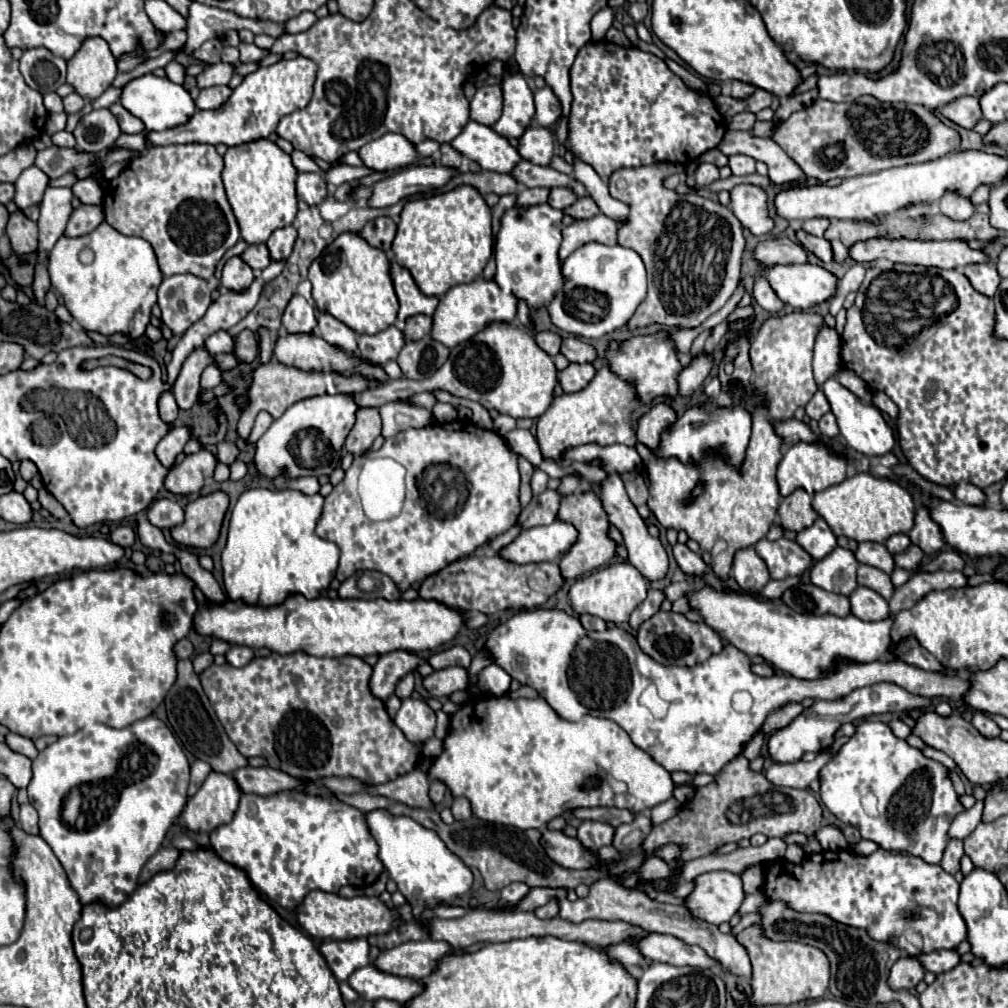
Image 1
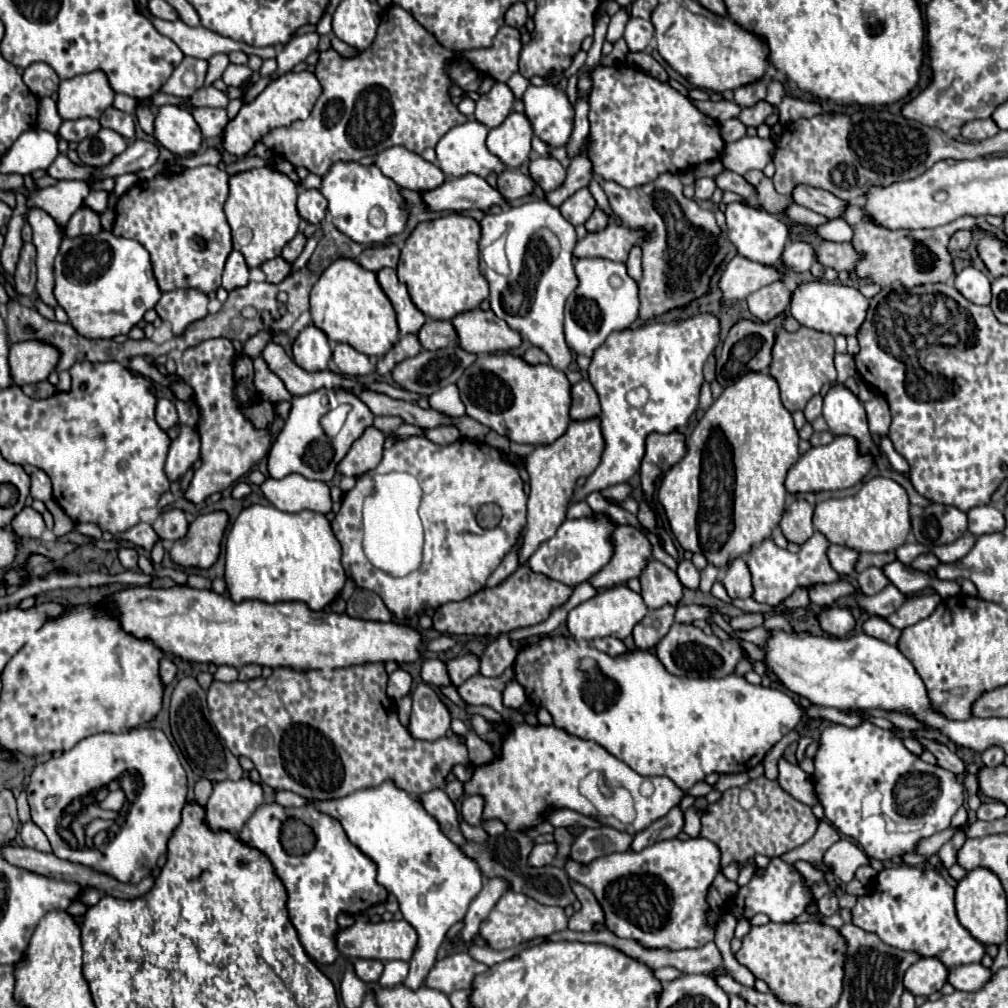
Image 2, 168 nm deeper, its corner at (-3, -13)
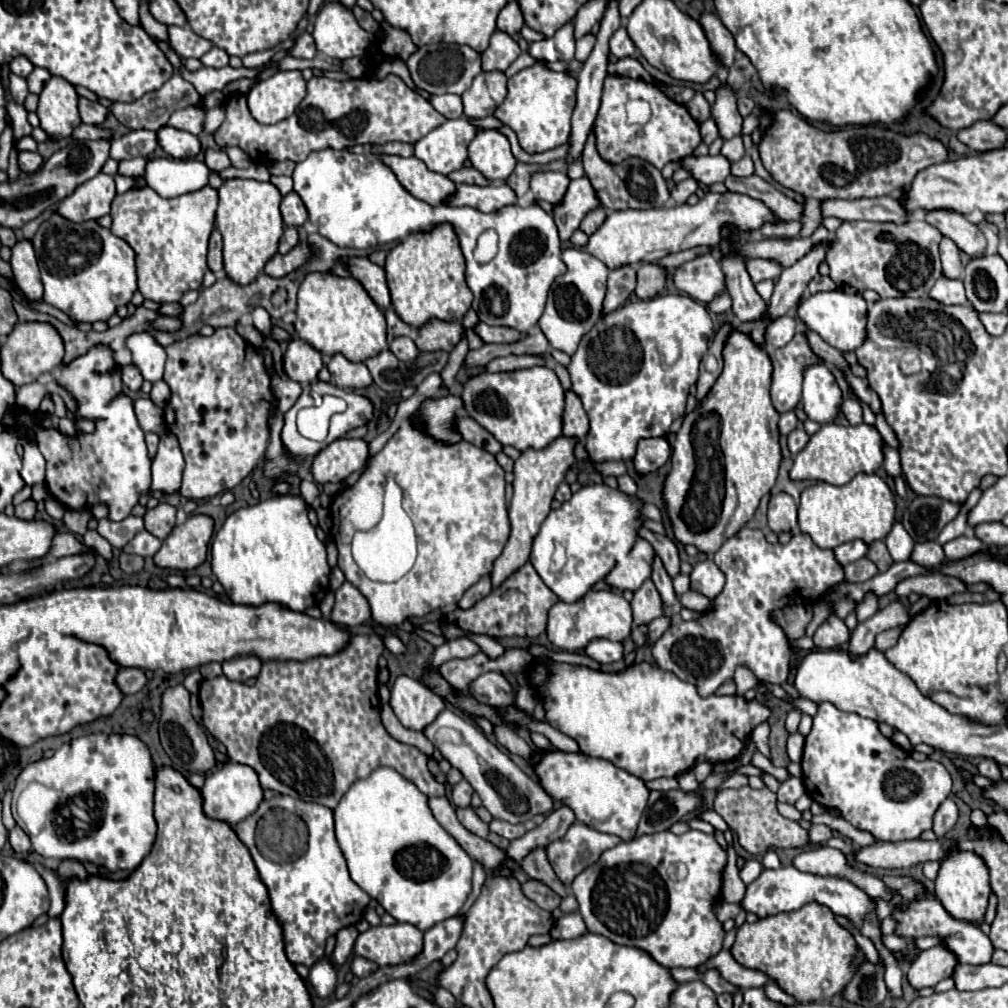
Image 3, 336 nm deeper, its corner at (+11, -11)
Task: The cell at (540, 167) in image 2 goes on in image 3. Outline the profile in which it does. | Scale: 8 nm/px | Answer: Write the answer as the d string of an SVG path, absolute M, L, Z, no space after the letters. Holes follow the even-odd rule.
M536 171L530 177L530 191L536 199L544 199L550 205L560 203L570 179L562 171Z

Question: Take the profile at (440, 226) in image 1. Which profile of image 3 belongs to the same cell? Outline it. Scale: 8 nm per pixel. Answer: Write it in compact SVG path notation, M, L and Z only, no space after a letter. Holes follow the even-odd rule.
M440 223L430 231L410 233L386 257L386 279L392 305L402 321L420 327L428 319L460 321L470 309L472 293L464 281L464 255L458 235L450 223Z

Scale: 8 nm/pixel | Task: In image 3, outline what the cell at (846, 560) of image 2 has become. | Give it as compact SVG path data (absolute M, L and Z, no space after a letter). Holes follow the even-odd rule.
M856 539L856 541L850 541L850 543L838 545L834 549L834 557L838 559L840 565L848 565L848 563L864 557L866 555L866 549L868 549L868 545L864 541L860 541L860 539Z

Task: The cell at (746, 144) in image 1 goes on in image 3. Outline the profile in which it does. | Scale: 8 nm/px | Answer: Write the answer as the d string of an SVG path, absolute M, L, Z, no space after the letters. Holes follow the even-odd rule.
M886 195L878 199L826 199L820 201L822 217L838 217L842 221L866 219L866 221L892 221L904 223L906 213L900 203Z

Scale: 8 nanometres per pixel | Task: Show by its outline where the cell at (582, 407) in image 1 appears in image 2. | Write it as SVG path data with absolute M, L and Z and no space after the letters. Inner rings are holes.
M600 419L572 421L568 431L552 445L540 445L526 457L526 471L530 475L530 495L528 495L528 523L522 545L518 549L518 563L524 565L538 545L550 539L556 529L566 519L568 505L572 503L574 487L580 477L588 477L600 463L600 453L604 451L604 439L600 437Z

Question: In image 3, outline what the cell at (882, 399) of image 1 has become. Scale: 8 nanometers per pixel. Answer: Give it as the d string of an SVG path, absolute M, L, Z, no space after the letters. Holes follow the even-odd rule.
M846 399L842 403L842 413L844 417L850 421L850 425L860 425L862 423L862 407L858 401L852 401L852 399Z

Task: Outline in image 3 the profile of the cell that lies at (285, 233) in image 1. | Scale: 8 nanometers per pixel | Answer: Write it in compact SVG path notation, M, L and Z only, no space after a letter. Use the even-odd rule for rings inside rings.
M286 227L284 235L280 239L280 245L278 245L278 253L288 253L296 245L298 245L298 231L294 227Z

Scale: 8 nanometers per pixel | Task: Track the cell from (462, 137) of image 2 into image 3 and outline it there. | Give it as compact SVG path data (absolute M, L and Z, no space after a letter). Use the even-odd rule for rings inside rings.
M466 117L450 119L414 143L416 157L422 159L430 171L450 175L450 171L458 171L464 167L468 159L468 143L476 137L476 133L478 133L478 127L474 127Z

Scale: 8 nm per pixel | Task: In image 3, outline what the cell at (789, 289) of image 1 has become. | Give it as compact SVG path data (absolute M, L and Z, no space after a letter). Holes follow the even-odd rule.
M838 289L814 293L800 299L800 303L796 305L796 319L838 351L854 351L866 337L866 301L862 299L862 295L850 295Z

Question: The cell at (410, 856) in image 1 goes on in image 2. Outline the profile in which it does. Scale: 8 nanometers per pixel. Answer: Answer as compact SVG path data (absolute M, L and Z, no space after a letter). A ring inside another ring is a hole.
M392 781L354 791L336 801L308 801L292 791L276 791L276 803L284 807L314 803L318 809L324 809L324 813L342 823L348 839L376 863L376 881L398 899L404 919L418 931L420 945L410 961L410 973L404 985L412 991L420 989L436 963L438 949L448 929L464 919L468 905L482 889L482 871L478 863L442 833L436 817L424 811L416 795L406 793Z

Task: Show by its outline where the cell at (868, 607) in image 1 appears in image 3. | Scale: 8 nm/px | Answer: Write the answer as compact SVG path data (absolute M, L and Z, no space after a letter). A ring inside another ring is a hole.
M896 627L896 629L888 629L888 631L882 631L878 637L876 637L876 647L880 651L886 651L890 649L896 641L898 641L898 635L900 635L902 627Z

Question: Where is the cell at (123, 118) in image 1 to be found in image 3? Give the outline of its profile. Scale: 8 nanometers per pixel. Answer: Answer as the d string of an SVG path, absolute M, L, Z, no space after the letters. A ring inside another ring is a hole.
M80 97L80 103L78 103L78 109L80 109L80 117L84 123L92 123L92 125L102 125L108 117L108 109L100 103L92 103L84 97Z

